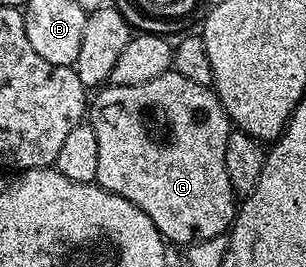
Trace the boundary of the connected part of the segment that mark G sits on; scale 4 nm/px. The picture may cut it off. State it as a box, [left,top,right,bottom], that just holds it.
[87,69,239,245]

